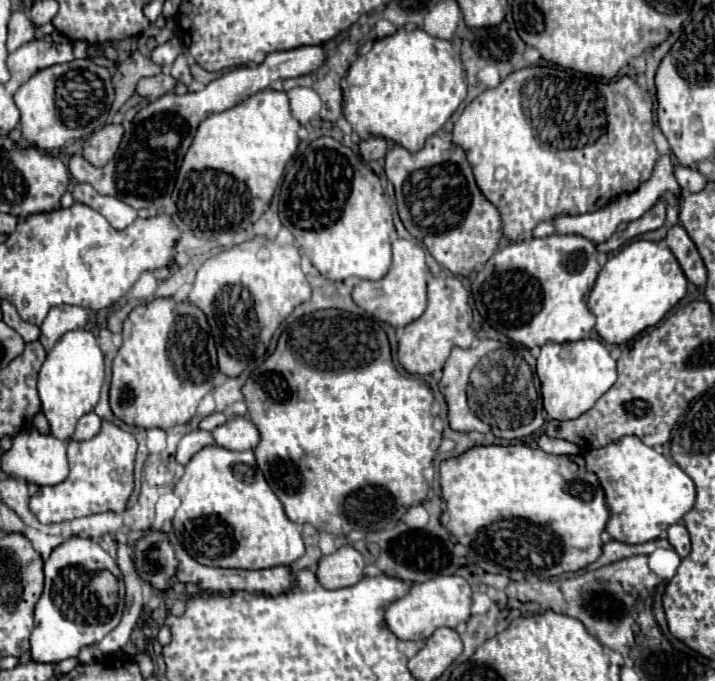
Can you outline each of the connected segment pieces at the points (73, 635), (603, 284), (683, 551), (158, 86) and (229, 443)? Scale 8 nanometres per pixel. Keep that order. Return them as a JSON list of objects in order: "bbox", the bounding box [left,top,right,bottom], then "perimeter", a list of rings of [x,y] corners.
[{"bbox":[30,537,122,663],"perimeter":[[[72,537],[52,551],[44,563],[44,593],[36,603],[34,631],[30,637],[30,657],[38,663],[60,663],[78,657],[84,645],[98,643],[122,617],[122,601],[100,601],[94,575],[114,561],[94,539]]]},{"bbox":[588,241,688,343],"perimeter":[[[632,241],[616,255],[612,255],[598,273],[598,279],[588,297],[588,309],[596,317],[594,331],[606,343],[626,343],[644,329],[658,325],[660,319],[686,295],[688,281],[672,251],[660,242],[666,241]]]},{"bbox":[668,523,690,559],"perimeter":[[[676,523],[668,529],[668,543],[674,547],[674,551],[684,559],[690,553],[690,537],[682,523]]]},{"bbox":[136,73,176,101],"perimeter":[[[160,73],[160,75],[154,75],[154,77],[140,79],[136,93],[154,101],[154,99],[166,95],[166,93],[172,93],[174,87],[176,87],[174,77],[170,77],[170,73]]]},{"bbox":[212,417,260,451],"perimeter":[[[232,417],[224,425],[212,431],[216,445],[230,451],[246,451],[254,449],[260,441],[260,433],[256,425],[248,417]]]}]

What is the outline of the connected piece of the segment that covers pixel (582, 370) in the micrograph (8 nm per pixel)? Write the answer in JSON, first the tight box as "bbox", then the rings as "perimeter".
{"bbox":[536,339,616,421],"perimeter":[[[580,339],[574,343],[546,343],[540,351],[540,357],[536,359],[536,375],[540,379],[542,387],[542,399],[544,399],[544,409],[550,419],[556,421],[570,421],[586,413],[588,409],[594,407],[594,403],[614,385],[616,381],[616,361],[610,357],[606,345],[602,345],[596,339]]]}

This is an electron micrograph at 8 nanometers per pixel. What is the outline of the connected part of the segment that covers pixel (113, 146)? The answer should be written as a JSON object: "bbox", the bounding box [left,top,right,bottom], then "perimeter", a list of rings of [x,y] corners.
{"bbox":[84,125,124,167],"perimeter":[[[106,125],[94,131],[84,141],[84,159],[94,167],[104,167],[110,161],[110,157],[114,157],[114,153],[118,151],[122,135],[124,135],[122,125]]]}

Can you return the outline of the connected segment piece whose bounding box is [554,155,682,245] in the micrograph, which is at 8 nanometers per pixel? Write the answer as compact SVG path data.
M662 155L662 157L658 159L658 163L656 163L656 169L654 169L652 177L650 177L646 183L642 183L634 193L622 195L622 197L614 199L612 203L608 203L606 207L602 207L602 209L598 209L598 211L594 211L594 213L584 213L584 215L576 215L576 217L566 217L566 215L556 217L556 219L554 219L556 233L558 233L558 235L582 235L582 237L590 239L590 241L596 243L596 245L598 245L598 243L604 243L604 241L608 241L608 239L614 235L614 231L616 231L616 227L618 227L620 223L630 223L630 221L642 217L644 213L648 213L660 199L664 199L664 193L670 193L670 195L674 195L676 199L682 197L682 189L680 189L678 181L674 179L672 171L670 171L670 169L664 169L664 155Z

